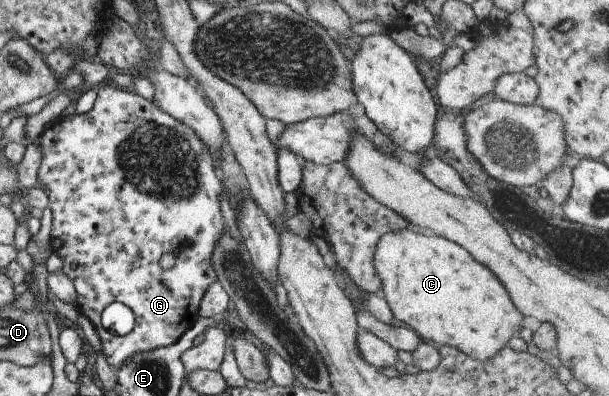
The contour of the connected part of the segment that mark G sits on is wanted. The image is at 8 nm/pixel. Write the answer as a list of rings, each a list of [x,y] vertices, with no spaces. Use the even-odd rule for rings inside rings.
[[[112,84],[99,87],[94,103],[87,112],[81,114],[73,112],[49,122],[34,144],[41,149],[41,161],[39,161],[37,169],[36,182],[49,192],[47,197],[48,207],[51,210],[50,249],[61,260],[63,275],[73,283],[76,291],[76,315],[83,315],[97,332],[99,343],[101,343],[101,353],[105,356],[105,361],[109,367],[116,371],[127,359],[137,353],[175,343],[198,320],[197,310],[203,293],[213,281],[217,280],[215,270],[211,265],[211,255],[217,239],[221,237],[221,233],[225,230],[225,225],[218,203],[219,194],[221,194],[221,182],[207,147],[195,137],[189,127],[185,127],[184,123],[179,123],[167,113],[162,112],[153,105],[152,101],[144,99],[143,95],[139,96],[131,90],[125,91],[125,89],[120,89],[119,86],[114,87]],[[185,241],[189,242],[190,245],[185,247],[183,245]],[[174,249],[179,252],[175,255],[173,266],[170,269],[163,270],[159,266],[161,255],[174,252]],[[113,302],[122,303],[125,307],[129,307],[134,315],[133,329],[122,336],[105,331],[100,323],[101,312]]]

